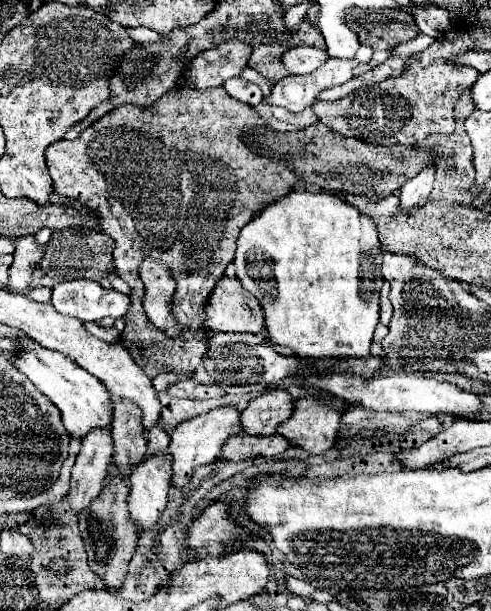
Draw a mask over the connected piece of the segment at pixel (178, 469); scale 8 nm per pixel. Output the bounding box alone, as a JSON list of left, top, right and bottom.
[169,405,243,487]

